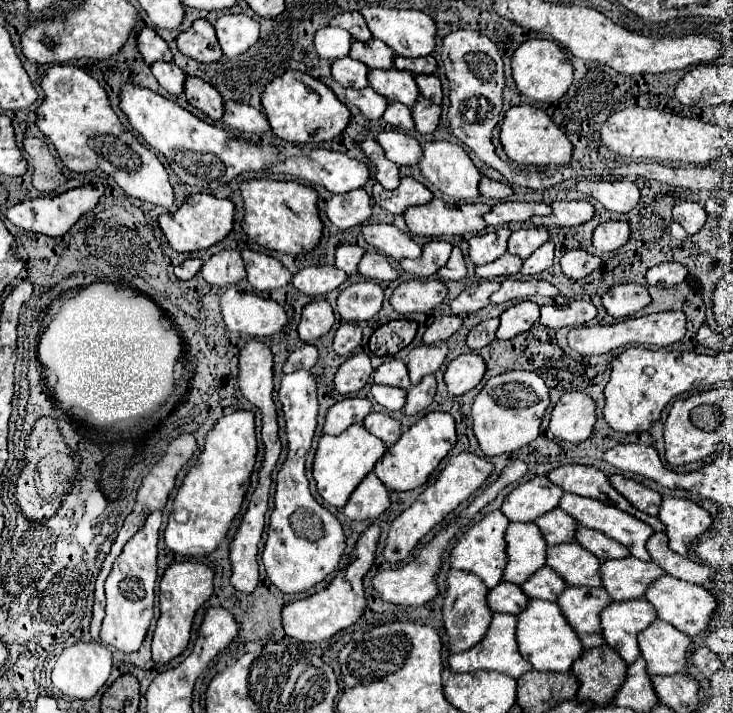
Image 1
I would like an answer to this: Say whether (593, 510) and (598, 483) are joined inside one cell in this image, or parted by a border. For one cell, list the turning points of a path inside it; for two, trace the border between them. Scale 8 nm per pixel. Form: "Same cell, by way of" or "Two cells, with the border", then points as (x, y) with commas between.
Two cells, with the border (565, 492), (575, 493), (575, 496), (598, 500), (603, 504), (621, 509), (632, 517), (643, 521), (643, 524), (650, 525), (655, 532)

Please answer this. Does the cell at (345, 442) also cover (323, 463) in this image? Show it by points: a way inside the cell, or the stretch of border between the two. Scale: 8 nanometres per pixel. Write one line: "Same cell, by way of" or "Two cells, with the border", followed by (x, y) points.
Same cell, by way of (338, 455)

